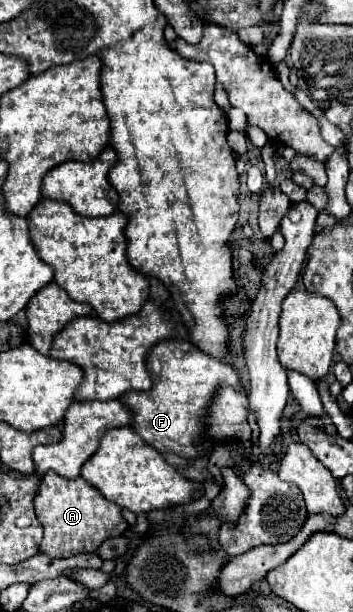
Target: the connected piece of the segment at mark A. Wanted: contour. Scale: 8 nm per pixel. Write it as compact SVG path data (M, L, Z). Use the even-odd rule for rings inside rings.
M46 472L34 498L36 516L44 526L44 540L40 552L54 558L68 558L76 554L96 552L100 544L112 536L122 536L128 530L128 522L122 516L122 508L102 498L102 494L88 484L82 476L64 478L56 472Z

